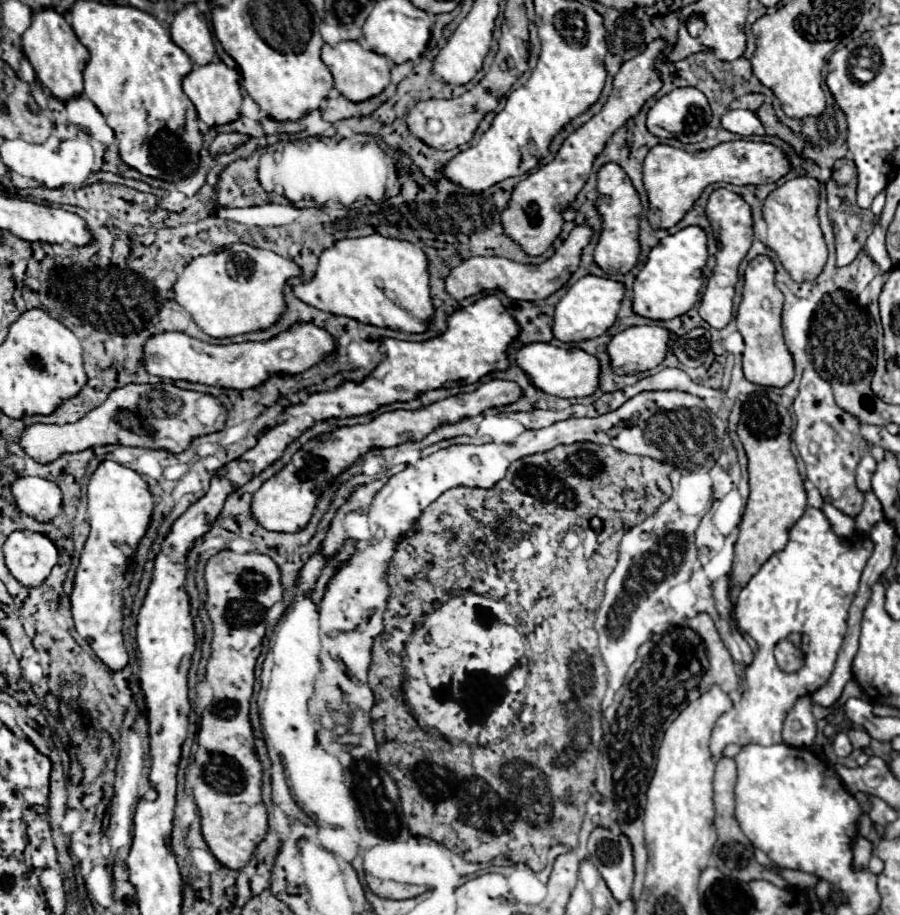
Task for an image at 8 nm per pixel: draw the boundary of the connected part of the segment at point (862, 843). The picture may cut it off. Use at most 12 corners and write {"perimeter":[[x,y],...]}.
{"perimeter":[[859,837],[853,845],[853,863],[865,869],[871,859],[873,843]]}

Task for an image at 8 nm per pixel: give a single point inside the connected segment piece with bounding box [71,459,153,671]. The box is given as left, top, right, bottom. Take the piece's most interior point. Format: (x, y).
(119, 505)

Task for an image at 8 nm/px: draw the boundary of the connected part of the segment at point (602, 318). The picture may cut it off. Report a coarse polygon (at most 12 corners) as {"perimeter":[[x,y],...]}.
{"perimeter":[[581,277],[555,307],[565,343],[603,335],[617,317],[623,283]]}

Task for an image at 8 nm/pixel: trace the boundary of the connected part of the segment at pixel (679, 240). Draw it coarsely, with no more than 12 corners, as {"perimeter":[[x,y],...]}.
{"perimeter":[[707,235],[661,239],[633,281],[633,311],[669,321],[697,303]]}

